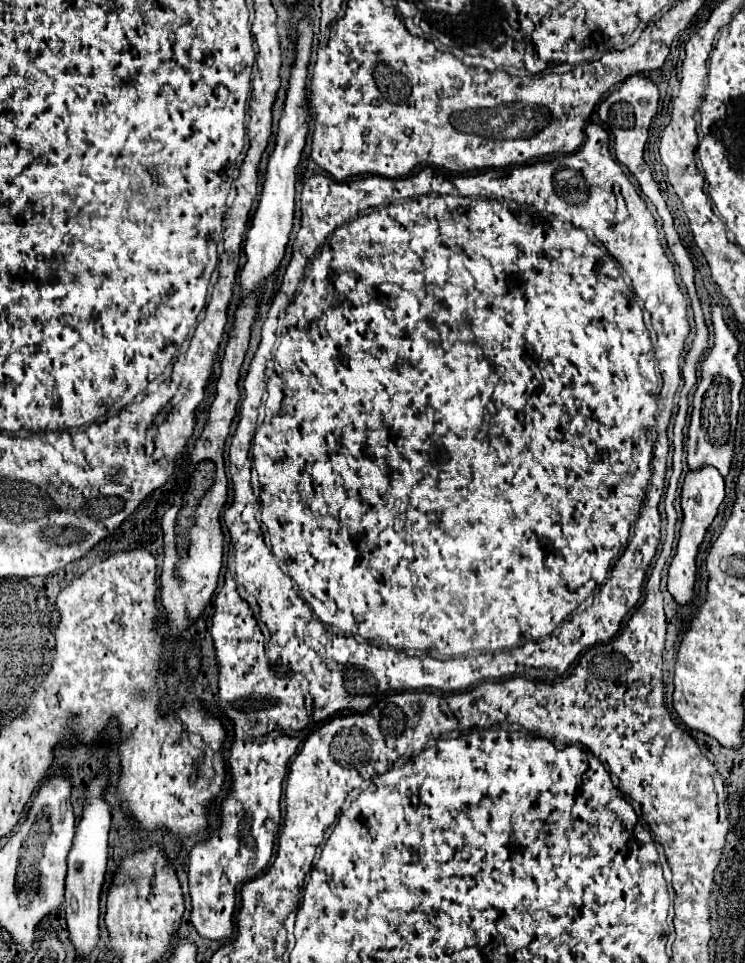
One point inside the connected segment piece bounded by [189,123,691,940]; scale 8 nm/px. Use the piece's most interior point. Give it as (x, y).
(434, 396)

